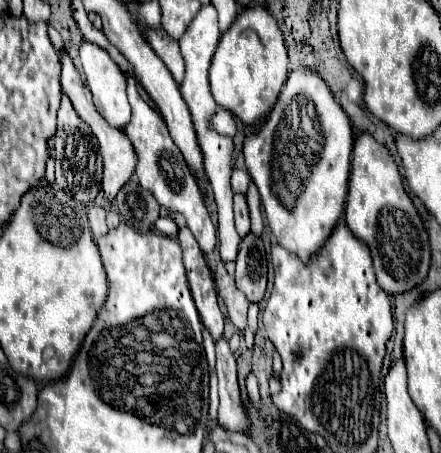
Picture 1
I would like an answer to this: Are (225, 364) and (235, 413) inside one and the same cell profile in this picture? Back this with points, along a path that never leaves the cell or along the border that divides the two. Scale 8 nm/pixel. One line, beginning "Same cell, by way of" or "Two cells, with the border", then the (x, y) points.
Same cell, by way of (235, 403)

